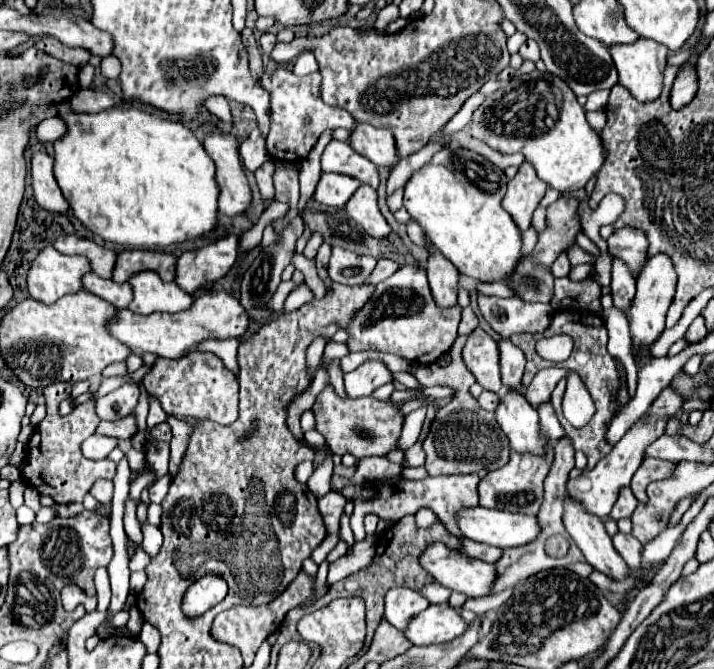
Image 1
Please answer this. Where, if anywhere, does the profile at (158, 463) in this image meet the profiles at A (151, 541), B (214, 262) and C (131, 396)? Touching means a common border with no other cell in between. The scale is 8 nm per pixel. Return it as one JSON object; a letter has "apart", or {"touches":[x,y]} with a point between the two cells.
{"A":"apart","B":"apart","C":"apart"}

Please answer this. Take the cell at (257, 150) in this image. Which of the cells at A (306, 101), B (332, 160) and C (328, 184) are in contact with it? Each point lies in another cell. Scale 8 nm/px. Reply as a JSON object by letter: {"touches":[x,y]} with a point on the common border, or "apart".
{"A":{"touches":[267,149]},"B":"apart","C":"apart"}

